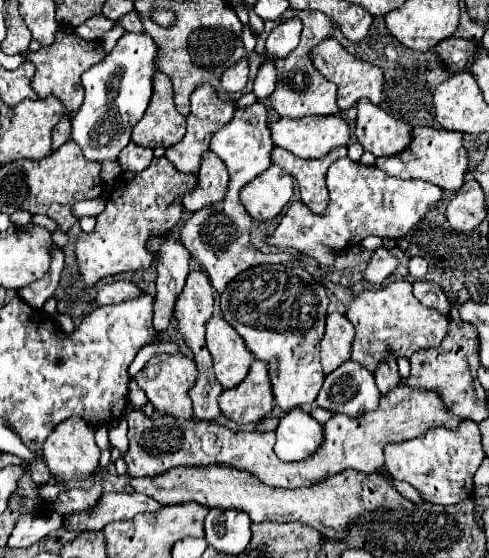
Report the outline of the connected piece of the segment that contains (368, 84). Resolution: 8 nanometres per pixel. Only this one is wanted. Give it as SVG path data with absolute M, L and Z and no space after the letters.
M324 39L310 51L310 61L314 67L332 83L338 85L338 107L340 109L350 109L356 105L360 97L368 97L374 105L380 105L382 99L382 89L384 89L384 77L382 71L370 63L364 63L360 59L354 59L338 41L334 39Z

